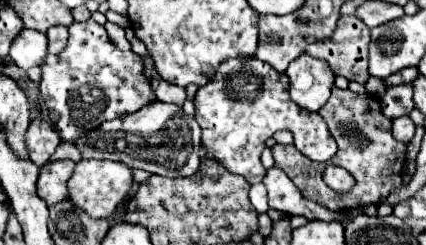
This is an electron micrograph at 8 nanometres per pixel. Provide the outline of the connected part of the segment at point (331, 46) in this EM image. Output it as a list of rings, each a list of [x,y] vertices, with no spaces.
[[[340,16],[336,32],[322,42],[310,44],[306,52],[312,58],[326,60],[336,76],[366,84],[368,76],[368,40],[370,28],[356,16]]]

